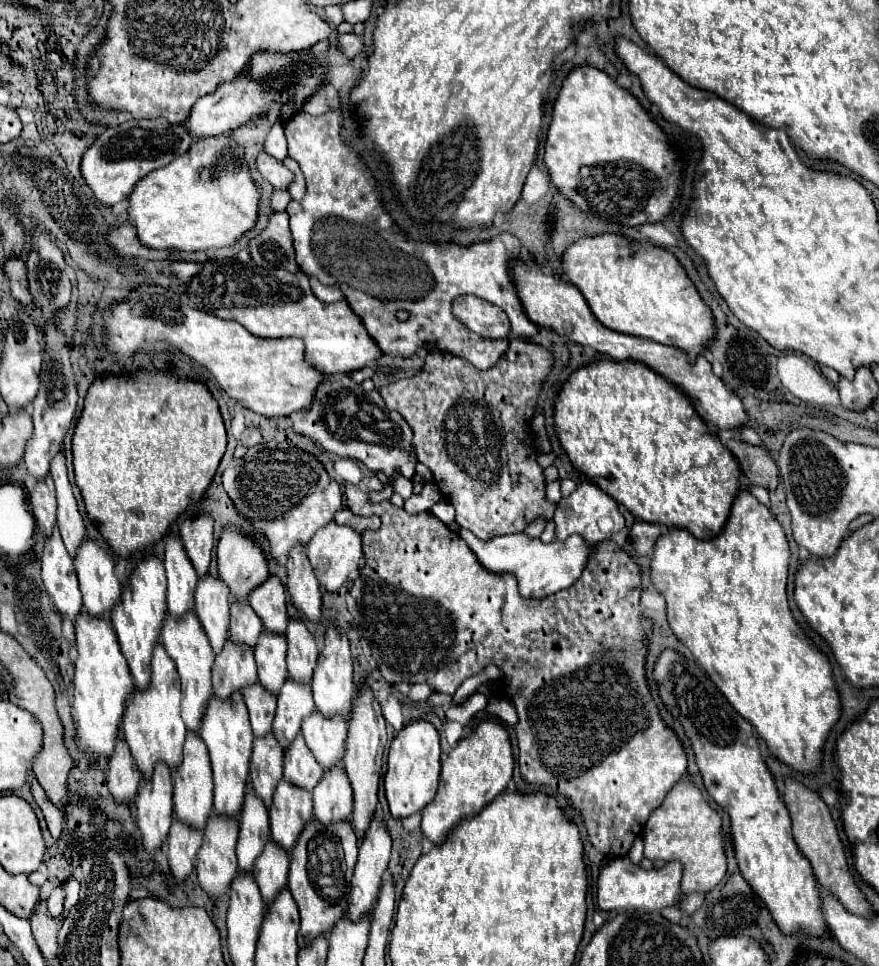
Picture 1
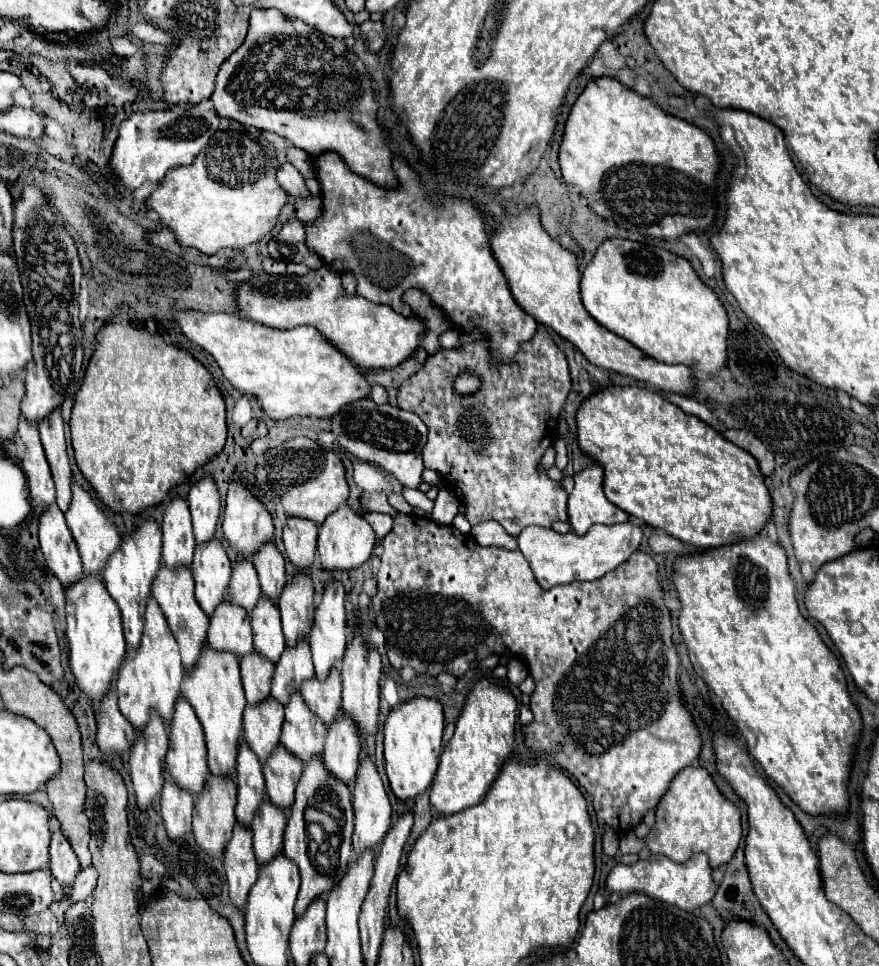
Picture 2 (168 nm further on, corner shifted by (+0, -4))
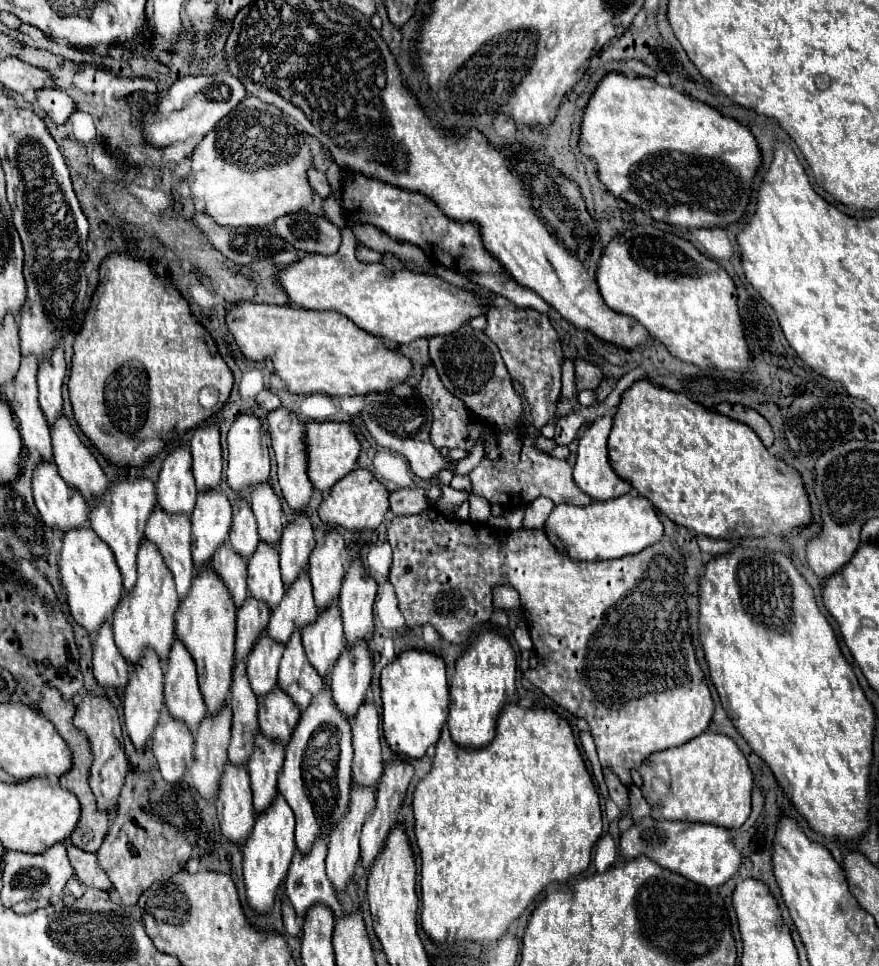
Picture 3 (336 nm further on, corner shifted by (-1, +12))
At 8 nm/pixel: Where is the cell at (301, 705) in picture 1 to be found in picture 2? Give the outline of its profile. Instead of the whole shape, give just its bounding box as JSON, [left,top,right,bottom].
[271,640,315,706]

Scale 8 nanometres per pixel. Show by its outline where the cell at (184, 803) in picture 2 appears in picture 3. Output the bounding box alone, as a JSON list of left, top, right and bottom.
[152,708,194,784]

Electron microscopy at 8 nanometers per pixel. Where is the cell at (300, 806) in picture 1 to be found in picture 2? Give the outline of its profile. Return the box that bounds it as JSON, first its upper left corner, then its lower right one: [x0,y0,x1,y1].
[263,744,303,812]

